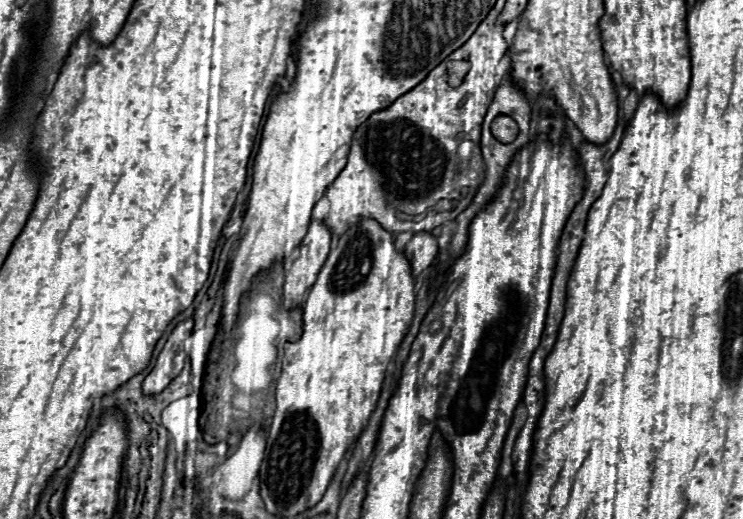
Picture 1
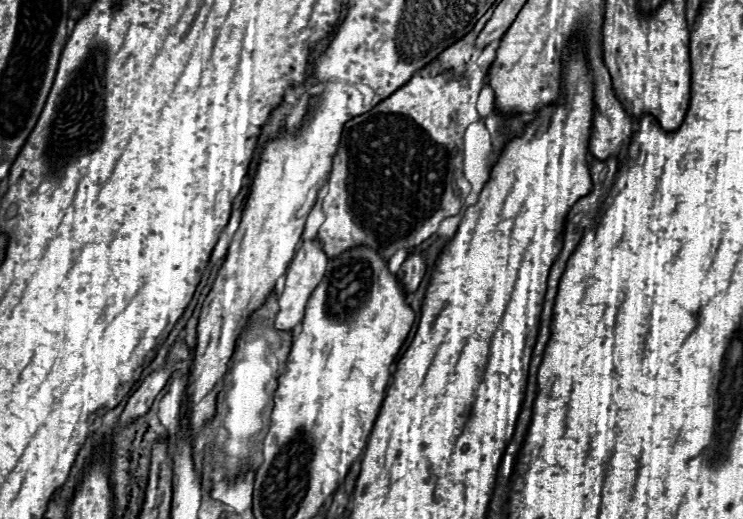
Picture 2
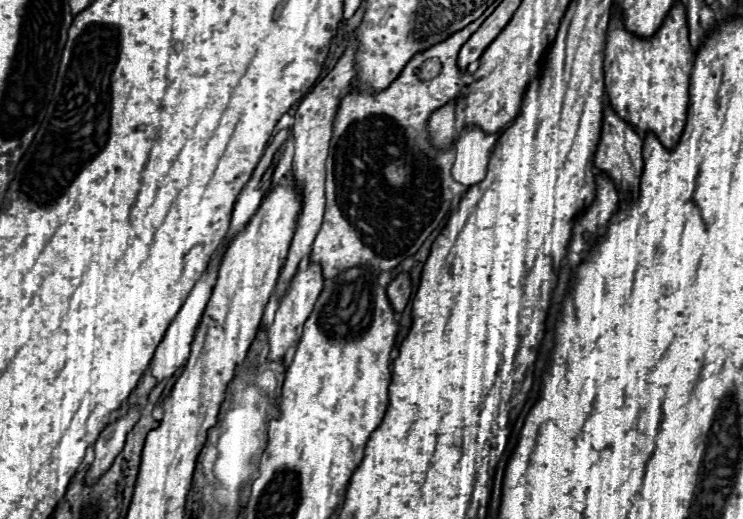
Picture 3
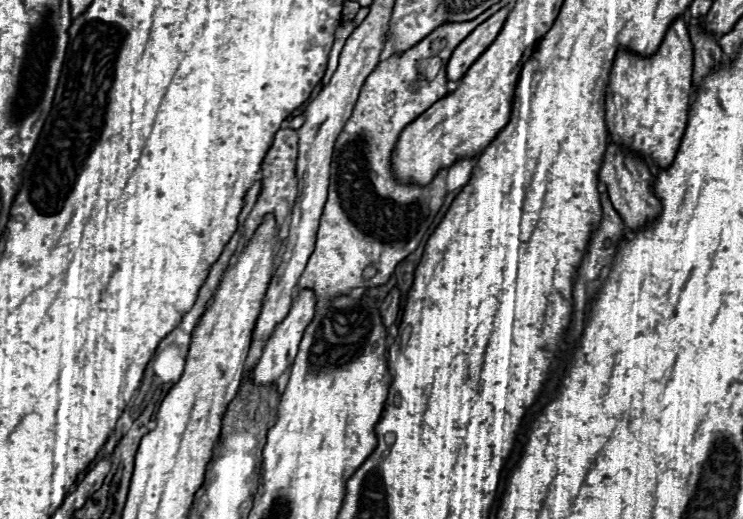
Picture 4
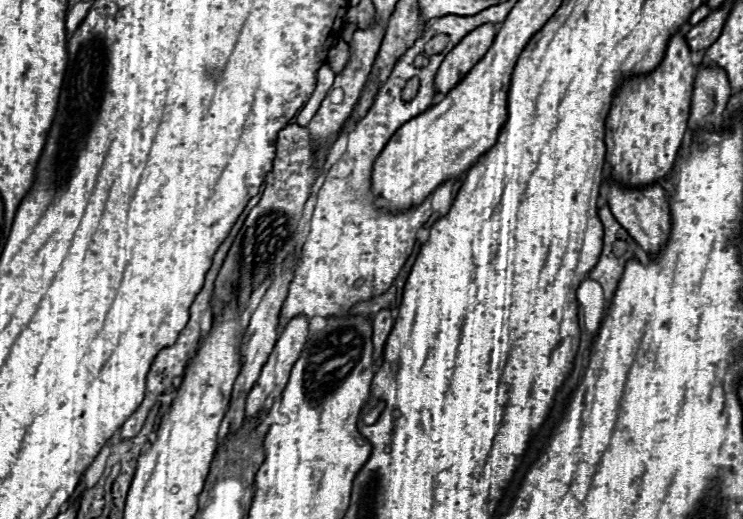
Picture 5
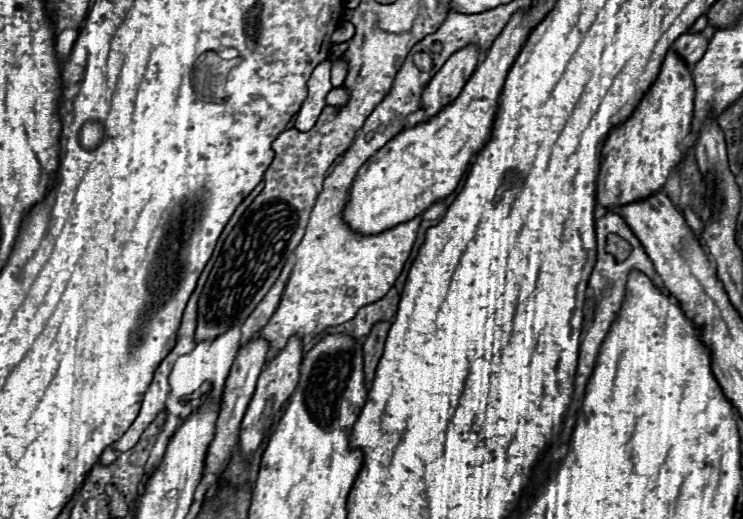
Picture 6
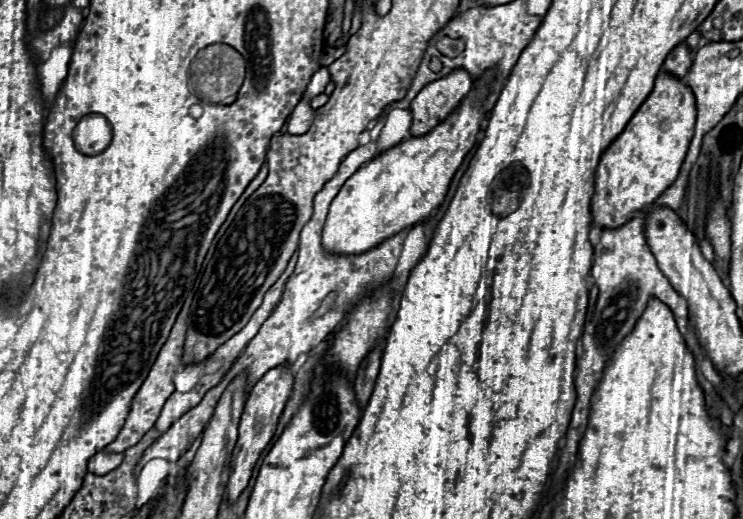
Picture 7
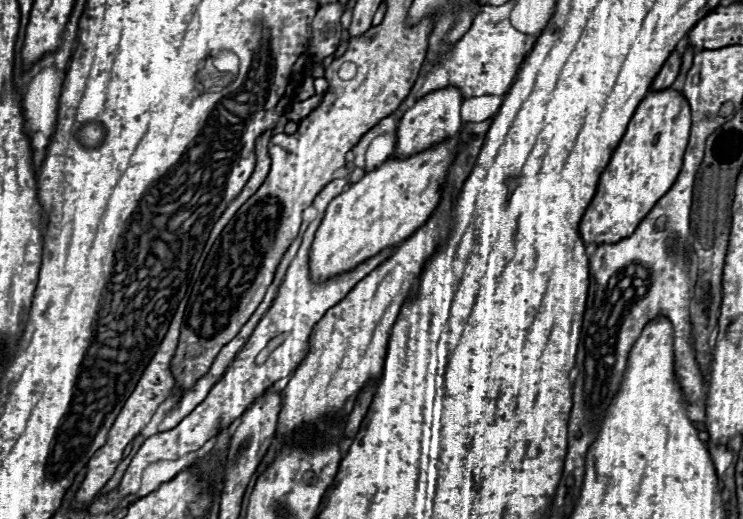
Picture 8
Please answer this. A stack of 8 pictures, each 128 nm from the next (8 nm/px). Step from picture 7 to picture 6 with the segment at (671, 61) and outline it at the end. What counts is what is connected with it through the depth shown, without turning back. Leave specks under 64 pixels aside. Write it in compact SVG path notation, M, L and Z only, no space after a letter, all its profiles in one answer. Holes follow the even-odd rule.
M704 32L682 34L682 36L674 42L674 50L686 60L688 66L692 66L692 64L696 64L696 62L704 56L704 52L706 52L706 48L708 48L708 42L710 42L710 40L704 36Z

